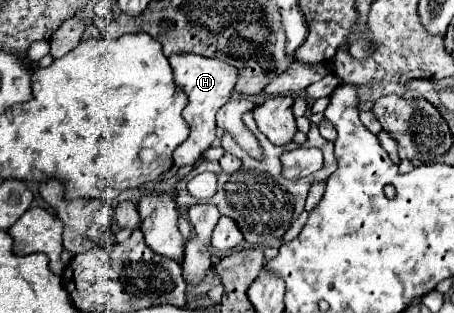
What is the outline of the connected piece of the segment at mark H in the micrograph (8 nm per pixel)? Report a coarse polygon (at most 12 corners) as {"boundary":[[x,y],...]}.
{"boundary":[[173,54],[189,138],[173,152],[193,166],[215,140],[215,114],[237,70],[199,54]]}

